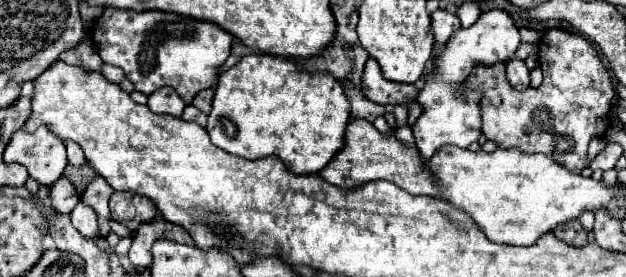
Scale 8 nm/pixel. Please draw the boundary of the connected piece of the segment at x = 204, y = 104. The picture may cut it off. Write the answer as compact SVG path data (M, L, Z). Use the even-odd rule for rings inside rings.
M206 89L198 95L198 99L194 99L194 107L198 107L202 113L208 113L212 109L212 97L214 97L214 89Z

